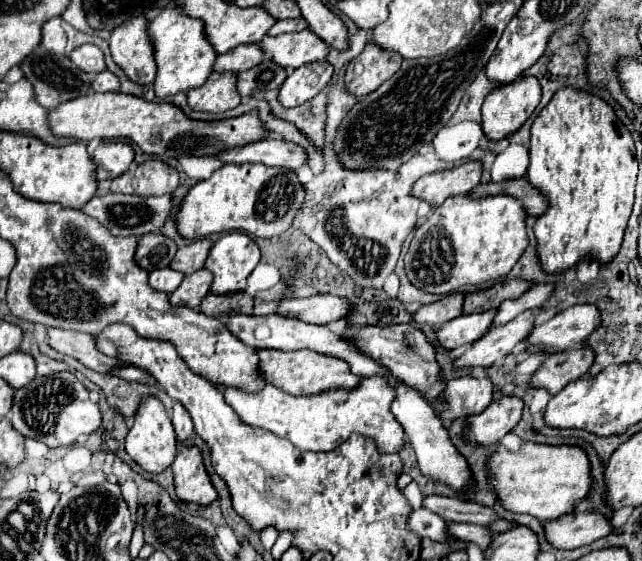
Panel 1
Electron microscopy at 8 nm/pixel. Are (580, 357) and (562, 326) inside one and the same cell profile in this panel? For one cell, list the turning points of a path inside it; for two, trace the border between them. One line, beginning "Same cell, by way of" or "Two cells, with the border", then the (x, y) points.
Two cells, with the border (550, 355), (557, 352), (569, 351), (570, 349), (575, 349), (575, 346), (585, 344)

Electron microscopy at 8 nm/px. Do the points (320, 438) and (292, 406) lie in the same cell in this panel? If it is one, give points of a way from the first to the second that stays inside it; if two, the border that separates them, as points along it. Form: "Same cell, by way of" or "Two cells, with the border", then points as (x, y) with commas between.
Same cell, by way of (319, 431)

